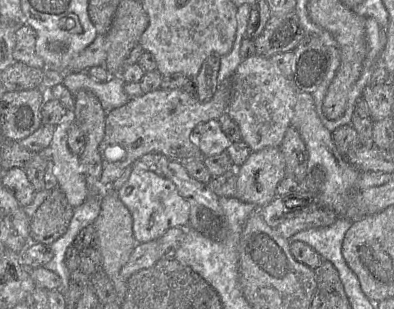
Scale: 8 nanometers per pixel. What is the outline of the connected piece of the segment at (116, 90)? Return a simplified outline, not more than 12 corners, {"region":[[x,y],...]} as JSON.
{"region":[[104,65],[65,72],[72,95],[91,92],[106,112],[130,100],[120,75]]}

